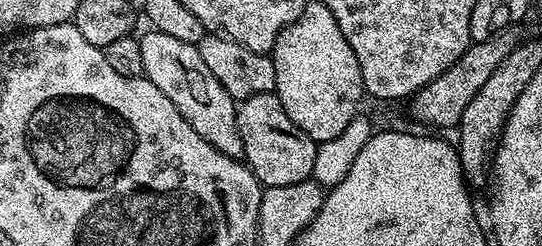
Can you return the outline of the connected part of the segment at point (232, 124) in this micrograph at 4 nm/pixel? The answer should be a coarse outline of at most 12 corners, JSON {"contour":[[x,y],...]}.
{"contour":[[140,36],[144,78],[219,153],[245,154],[237,103],[196,46]]}

